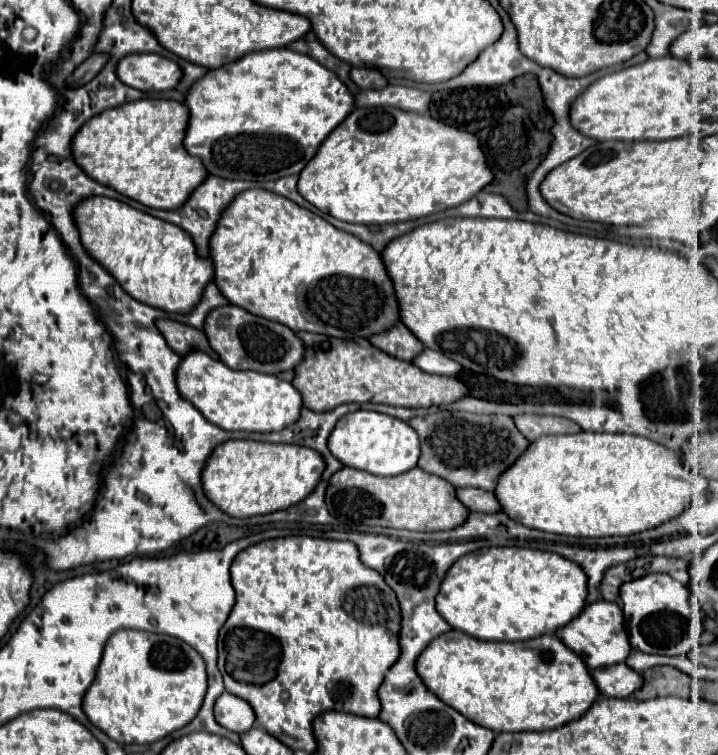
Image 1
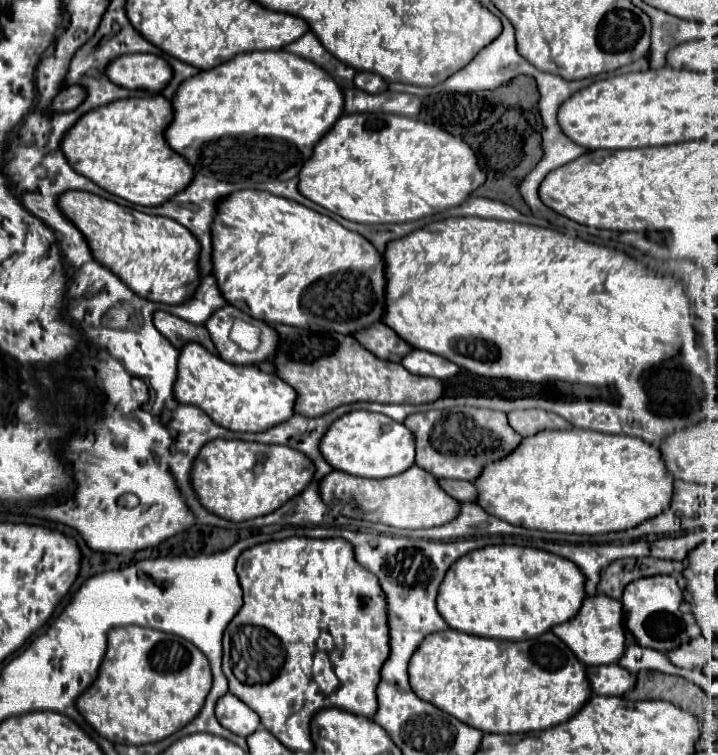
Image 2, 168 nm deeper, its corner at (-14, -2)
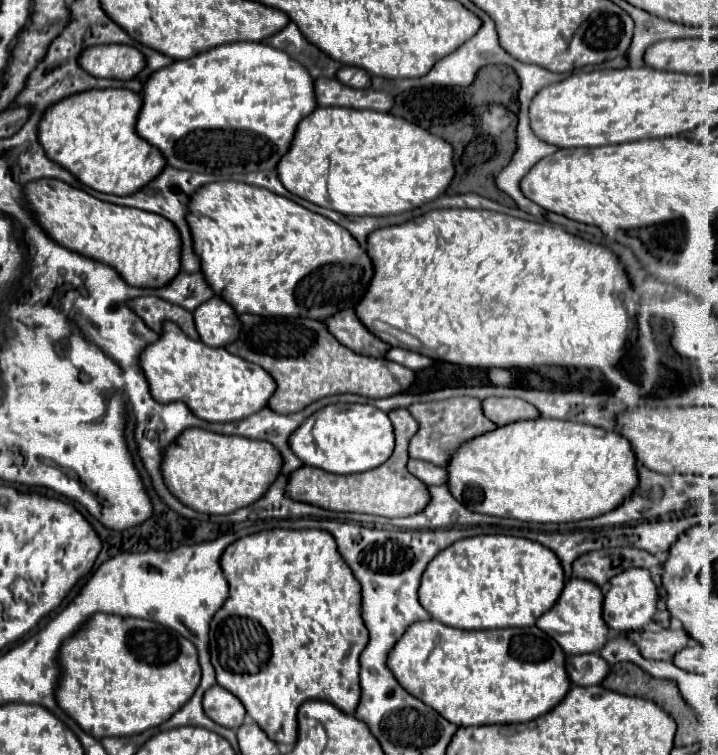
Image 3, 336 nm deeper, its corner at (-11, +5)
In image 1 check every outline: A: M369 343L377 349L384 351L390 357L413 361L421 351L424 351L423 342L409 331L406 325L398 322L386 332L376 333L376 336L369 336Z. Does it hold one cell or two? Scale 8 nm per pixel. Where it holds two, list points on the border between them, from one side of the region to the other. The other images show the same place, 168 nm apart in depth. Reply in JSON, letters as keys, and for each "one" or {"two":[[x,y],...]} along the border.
{"A":"one"}

